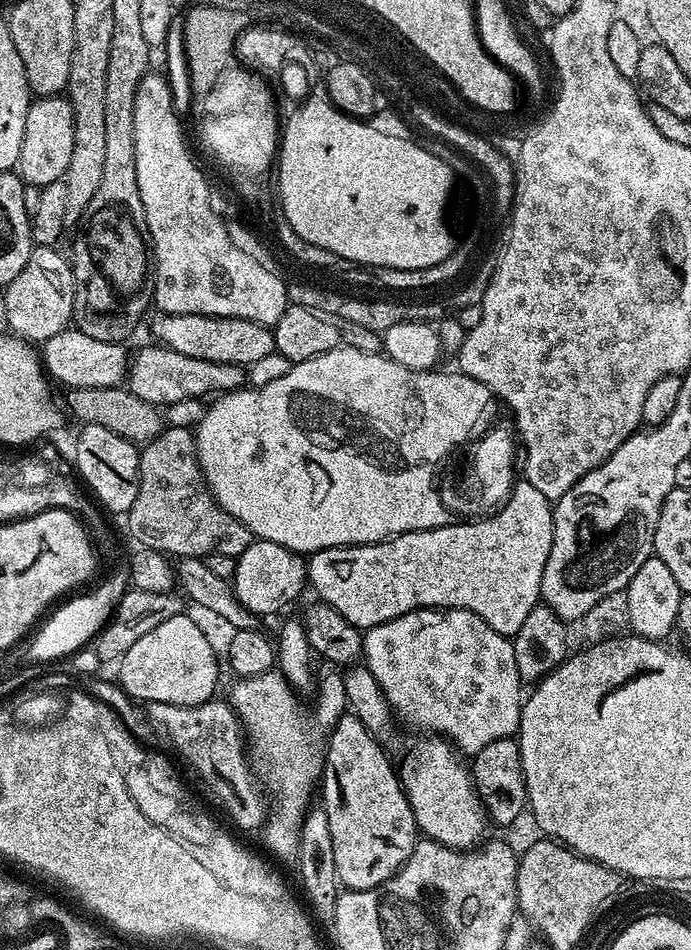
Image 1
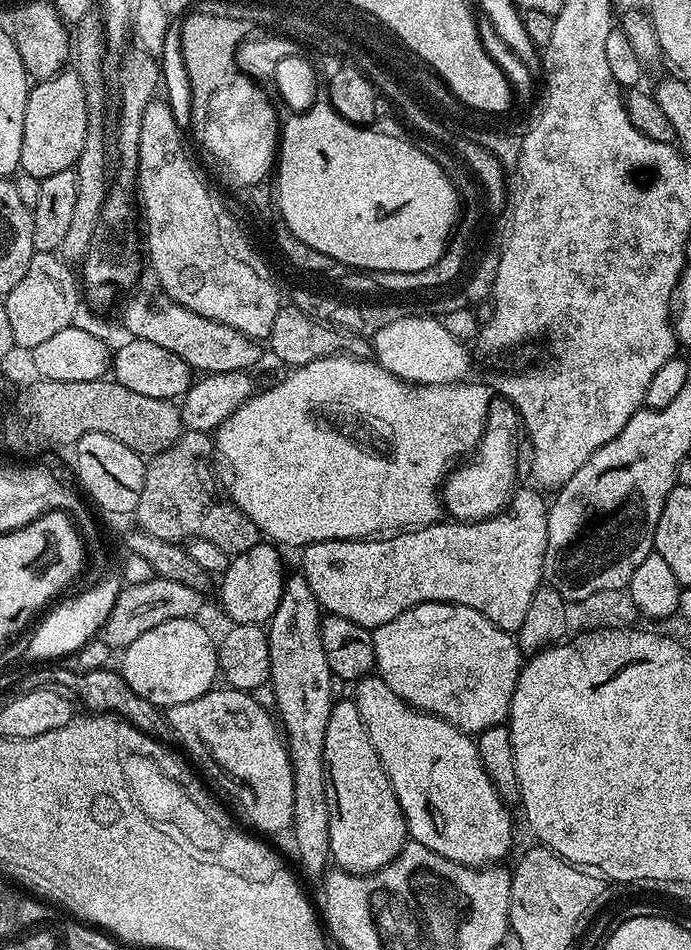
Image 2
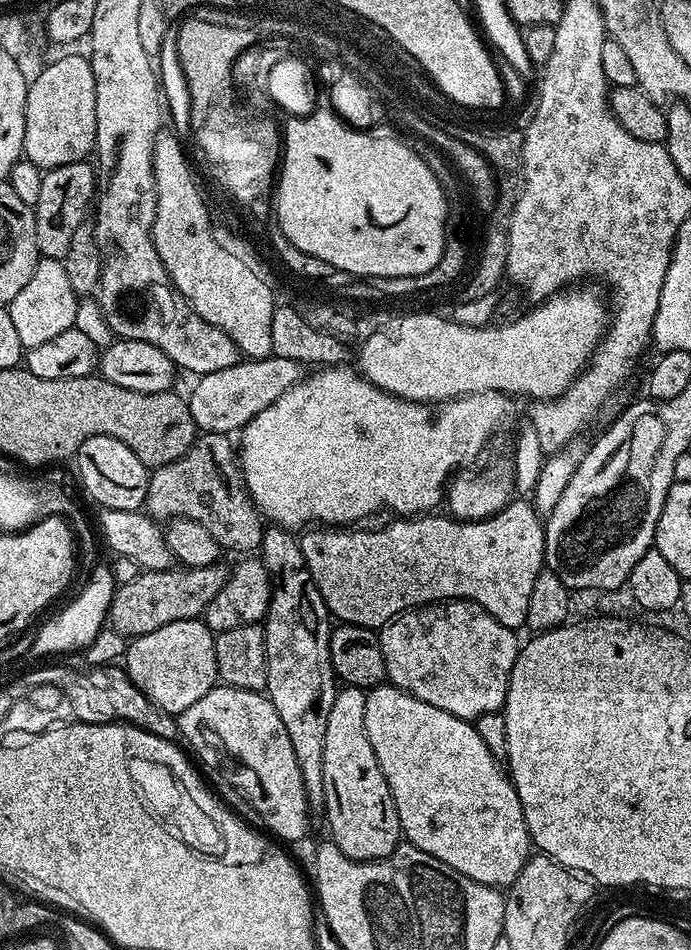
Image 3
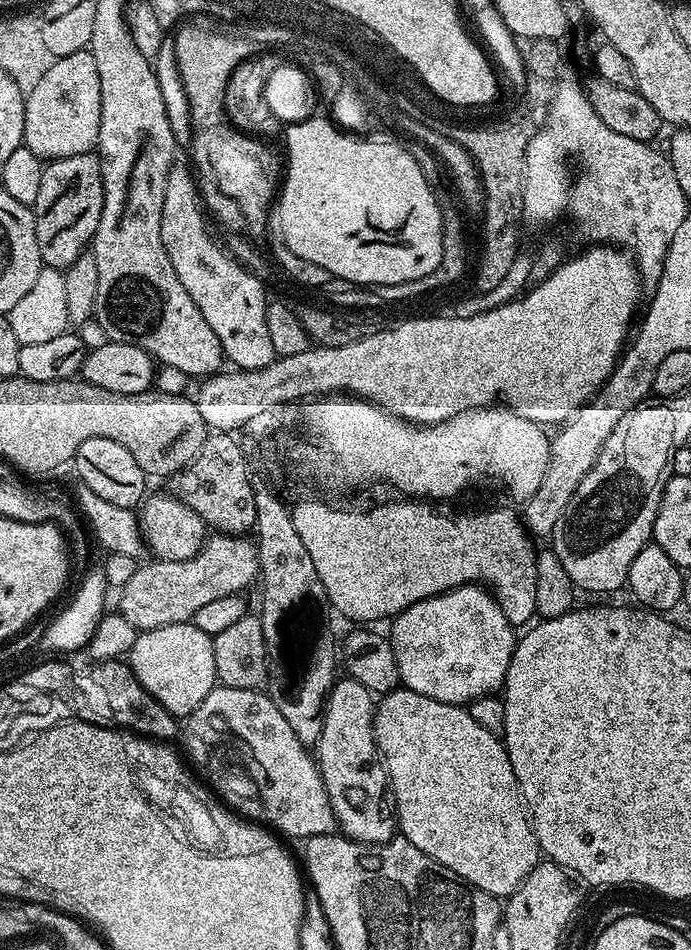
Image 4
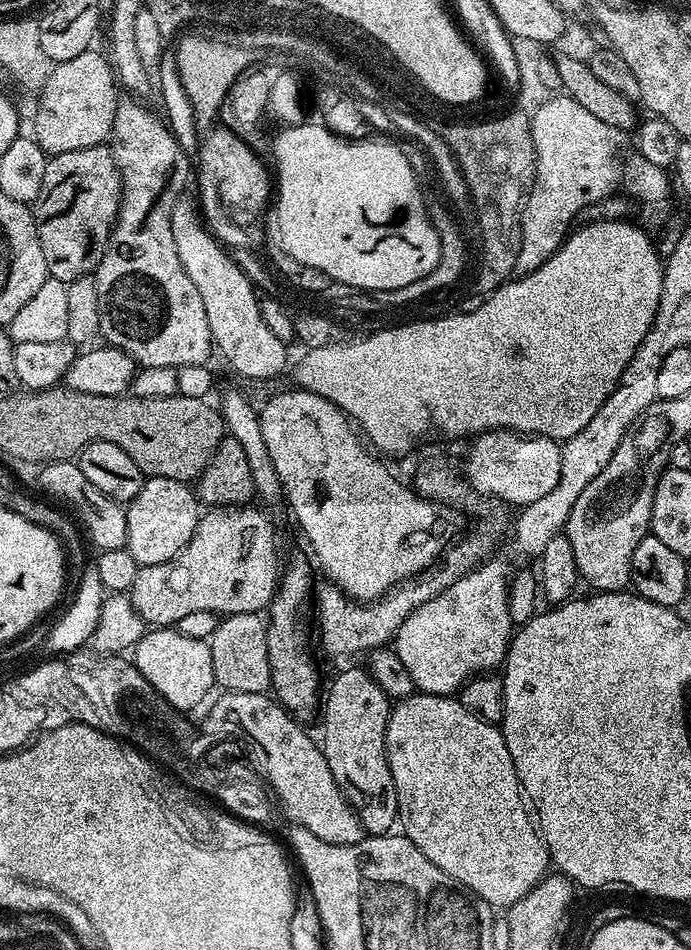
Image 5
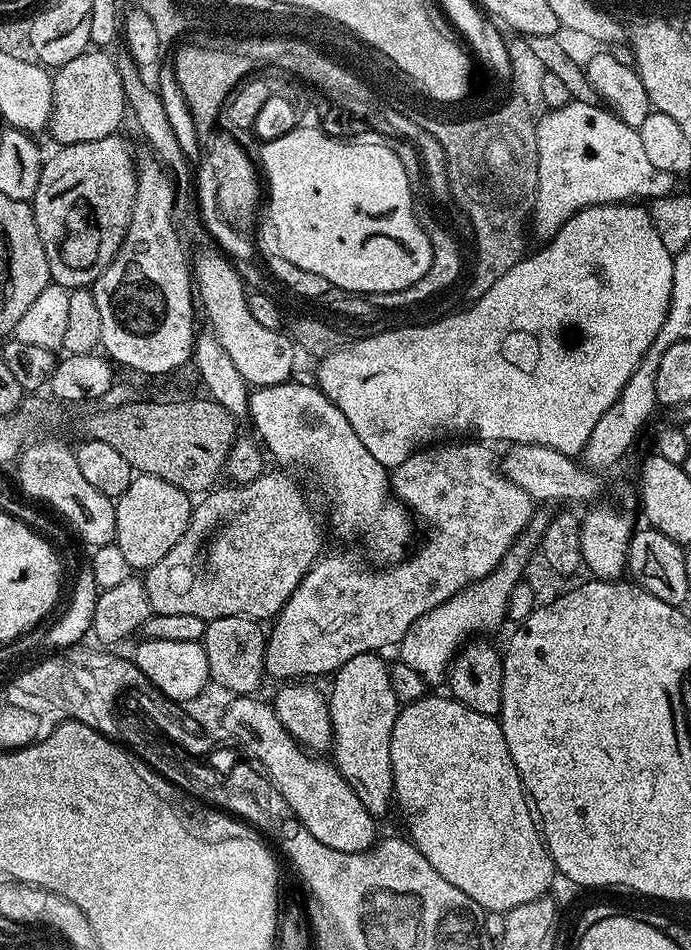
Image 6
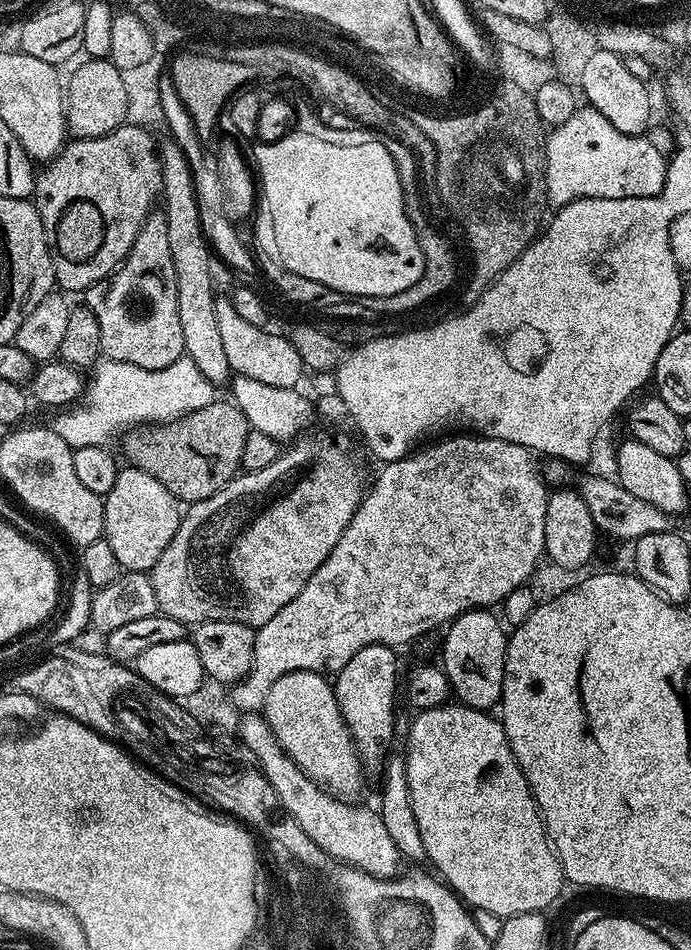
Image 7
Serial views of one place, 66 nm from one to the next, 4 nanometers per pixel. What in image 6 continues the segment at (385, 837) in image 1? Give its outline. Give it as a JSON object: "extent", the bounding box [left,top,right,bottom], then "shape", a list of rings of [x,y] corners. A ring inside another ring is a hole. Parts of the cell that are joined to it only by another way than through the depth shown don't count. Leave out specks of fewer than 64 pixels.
{"extent":[326,652,402,818],"shape":[[[375,652],[354,654],[331,677],[332,693],[326,696],[332,723],[331,759],[350,790],[358,794],[358,802],[377,818],[383,818],[394,804],[390,734],[402,707],[394,694],[389,661],[382,657]]]}

